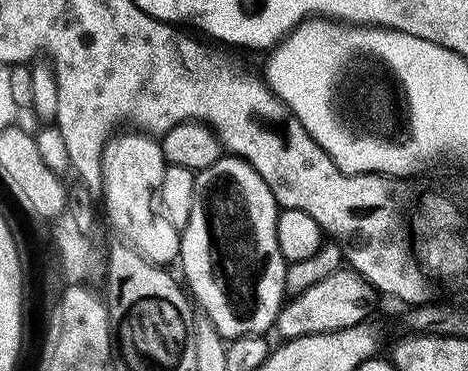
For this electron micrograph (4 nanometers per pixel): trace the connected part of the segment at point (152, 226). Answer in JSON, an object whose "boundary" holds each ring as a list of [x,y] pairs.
{"boundary":[[[117,133],[103,149],[100,198],[105,198],[109,223],[131,249],[148,262],[169,265],[180,253],[181,232],[163,217],[159,206],[161,182],[167,164],[161,144],[152,135],[144,133]]]}

